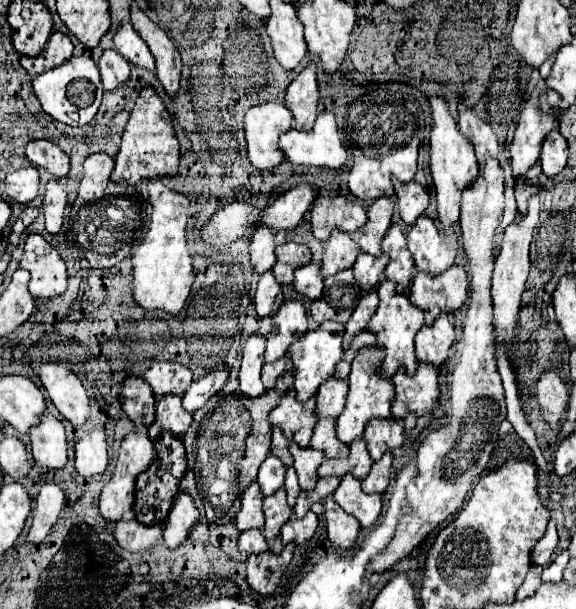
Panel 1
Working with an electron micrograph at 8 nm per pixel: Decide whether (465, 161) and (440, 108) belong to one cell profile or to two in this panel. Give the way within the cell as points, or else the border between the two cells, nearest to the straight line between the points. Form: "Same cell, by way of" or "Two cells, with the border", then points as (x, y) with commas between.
Same cell, by way of (459, 159)

